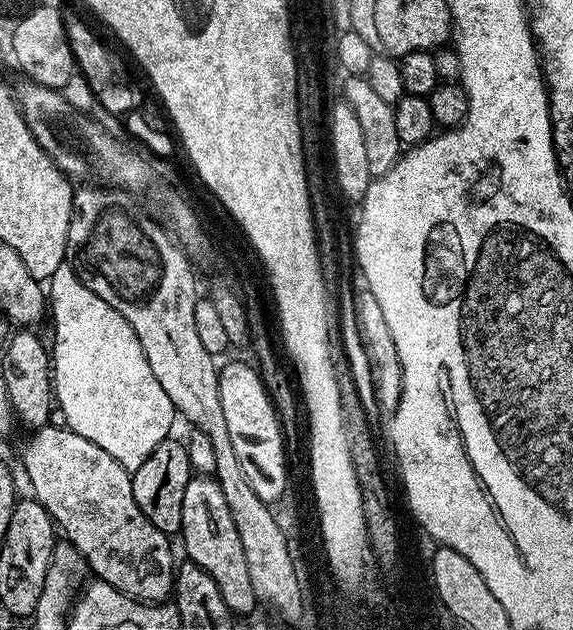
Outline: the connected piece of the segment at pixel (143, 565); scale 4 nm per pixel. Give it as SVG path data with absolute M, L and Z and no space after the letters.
M45 424L30 434L27 446L23 449L23 469L27 472L27 481L31 484L34 500L40 501L45 511L55 522L58 532L63 533L76 553L83 556L86 568L95 572L100 581L109 583L127 597L134 597L144 603L163 603L172 596L175 587L177 560L171 554L168 534L157 531L149 519L137 507L133 499L131 473L109 455L101 451L97 443L89 443L81 435L69 428Z

